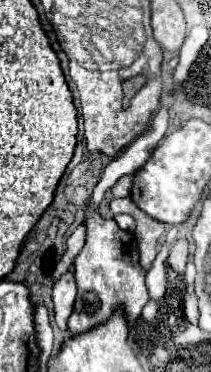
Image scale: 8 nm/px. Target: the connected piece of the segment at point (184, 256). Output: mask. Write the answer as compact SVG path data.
M178 239L172 249L170 249L170 257L168 263L176 273L184 273L186 269L186 261L188 261L188 241L186 239Z

